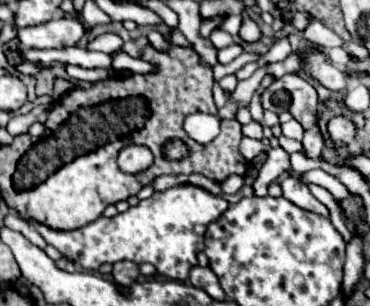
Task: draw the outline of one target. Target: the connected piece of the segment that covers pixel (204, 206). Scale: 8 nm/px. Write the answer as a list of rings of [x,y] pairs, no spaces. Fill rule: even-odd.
[[[184,183],[162,193],[154,193],[150,199],[140,201],[126,213],[118,213],[112,219],[98,217],[80,229],[56,231],[38,221],[30,221],[30,225],[46,239],[46,243],[54,245],[62,255],[74,259],[84,269],[96,271],[102,263],[128,259],[134,263],[152,263],[160,275],[174,281],[186,281],[188,271],[196,265],[198,251],[204,249],[208,223],[218,219],[226,209],[228,203],[220,203],[220,197],[198,185]]]

